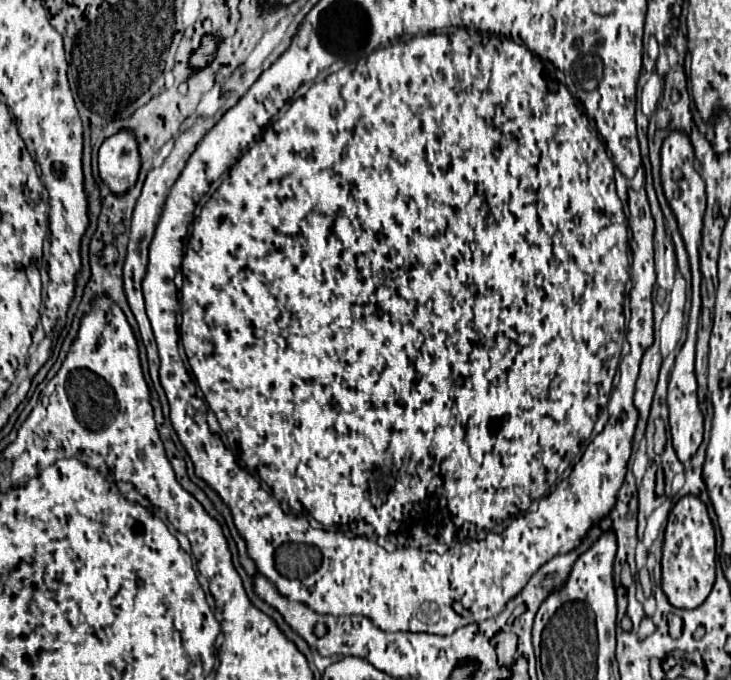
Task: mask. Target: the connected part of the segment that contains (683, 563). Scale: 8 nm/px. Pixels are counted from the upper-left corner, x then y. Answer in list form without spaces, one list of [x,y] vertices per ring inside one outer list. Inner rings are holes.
[[[685,495],[675,503],[665,529],[661,567],[661,585],[673,607],[695,609],[711,593],[711,587],[715,583],[715,531],[707,507],[699,497]]]

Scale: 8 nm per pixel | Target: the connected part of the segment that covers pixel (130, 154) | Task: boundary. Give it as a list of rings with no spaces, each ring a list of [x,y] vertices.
[[[127,131],[105,139],[99,149],[99,173],[115,195],[123,195],[139,175],[139,153],[135,137]]]

